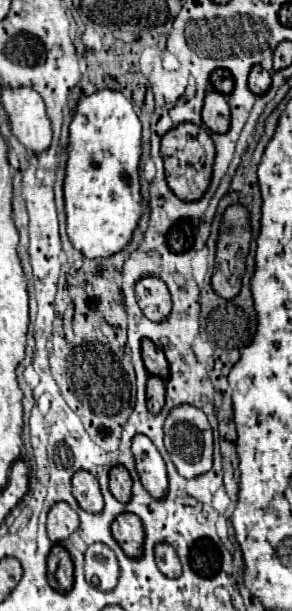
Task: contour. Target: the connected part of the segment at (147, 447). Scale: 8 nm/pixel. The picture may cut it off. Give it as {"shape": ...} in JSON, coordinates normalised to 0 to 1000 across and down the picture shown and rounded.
{"shape":[[[466,712],[452,718],[452,745],[466,751],[466,771],[493,800],[527,817],[562,817],[562,810],[575,810],[575,777],[534,728],[507,715]]]}

